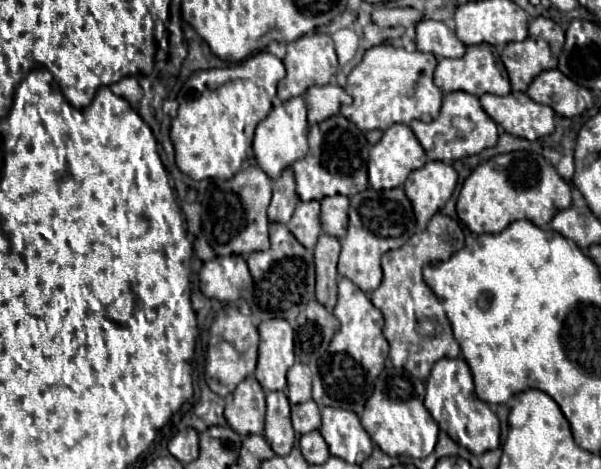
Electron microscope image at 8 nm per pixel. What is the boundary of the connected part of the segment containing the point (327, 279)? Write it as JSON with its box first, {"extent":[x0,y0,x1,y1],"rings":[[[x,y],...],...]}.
{"extent":[315,235,339,311],"rings":[[[321,235],[315,247],[315,269],[317,269],[317,301],[333,311],[337,303],[337,259],[339,259],[339,241],[331,235]]]}

